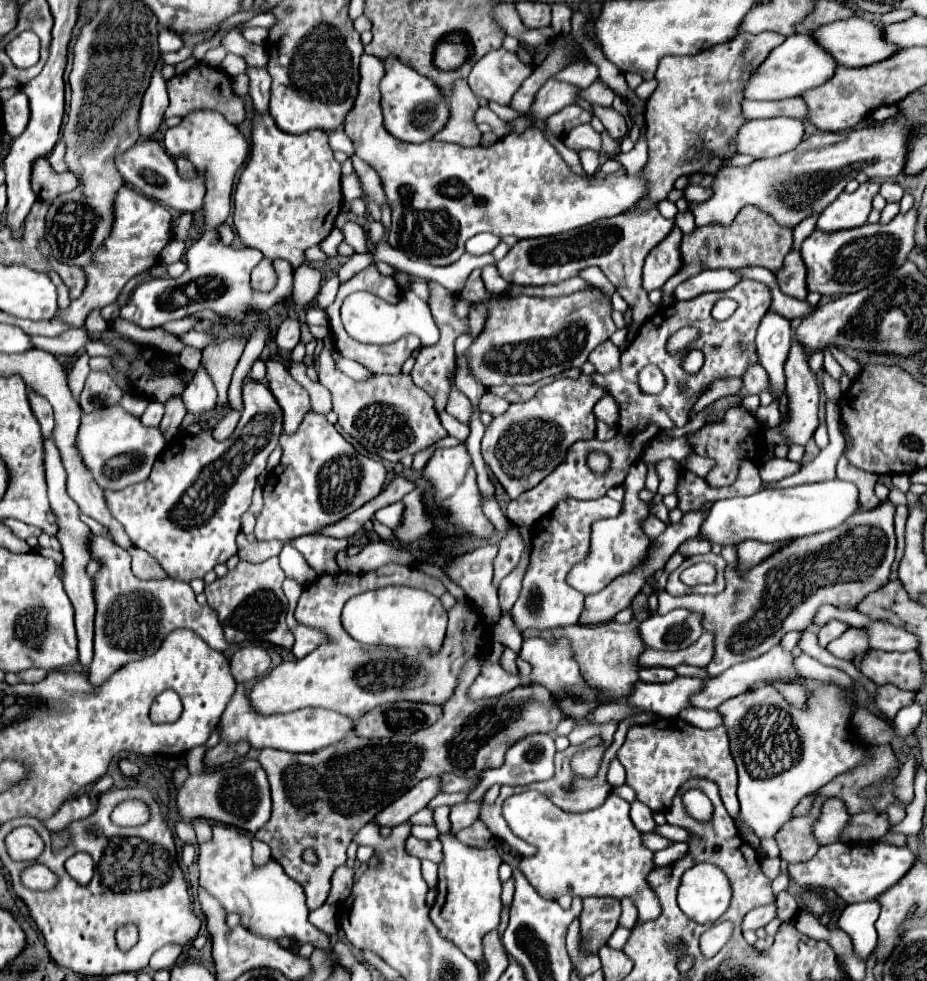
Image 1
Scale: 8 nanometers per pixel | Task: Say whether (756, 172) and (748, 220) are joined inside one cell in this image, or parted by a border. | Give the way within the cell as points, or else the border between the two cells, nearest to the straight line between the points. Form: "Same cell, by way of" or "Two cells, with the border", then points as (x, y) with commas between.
Two cells, with the border (697, 227), (709, 225), (730, 227), (745, 207), (755, 206), (758, 210), (764, 211), (764, 214), (770, 215), (777, 222), (777, 225), (793, 230)

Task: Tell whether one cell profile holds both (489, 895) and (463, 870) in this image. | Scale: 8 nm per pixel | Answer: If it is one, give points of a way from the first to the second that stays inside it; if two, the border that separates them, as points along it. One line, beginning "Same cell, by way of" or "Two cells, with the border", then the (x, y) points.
Same cell, by way of (475, 884)

